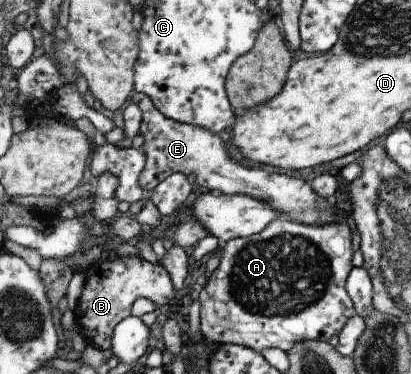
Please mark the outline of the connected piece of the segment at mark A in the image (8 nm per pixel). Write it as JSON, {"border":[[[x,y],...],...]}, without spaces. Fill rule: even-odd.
{"border":[[[286,217],[273,219],[260,233],[245,238],[234,238],[222,245],[221,261],[219,266],[208,276],[207,283],[196,289],[196,297],[201,303],[200,321],[201,335],[207,341],[215,344],[240,344],[262,353],[266,348],[280,348],[288,353],[296,342],[308,338],[309,340],[328,341],[333,335],[339,335],[345,321],[356,314],[354,304],[345,288],[350,270],[354,267],[351,259],[353,256],[350,229],[344,220],[334,221],[332,224],[323,226],[309,226],[293,222]]]}

